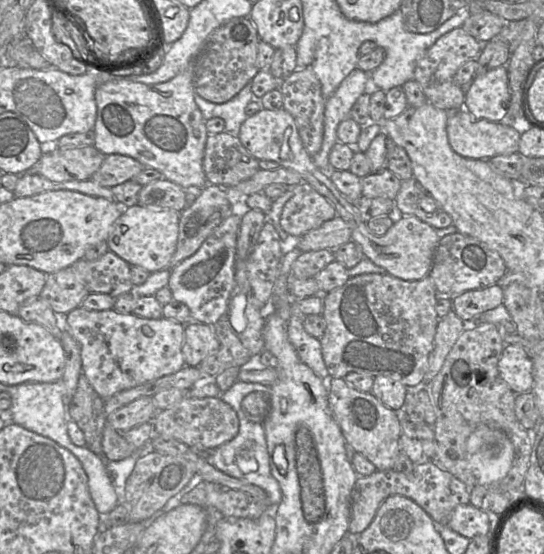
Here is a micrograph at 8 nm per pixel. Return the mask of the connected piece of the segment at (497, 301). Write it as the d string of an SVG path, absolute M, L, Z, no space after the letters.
M498 284L469 290L452 298L452 309L461 320L469 320L503 306L503 289Z

